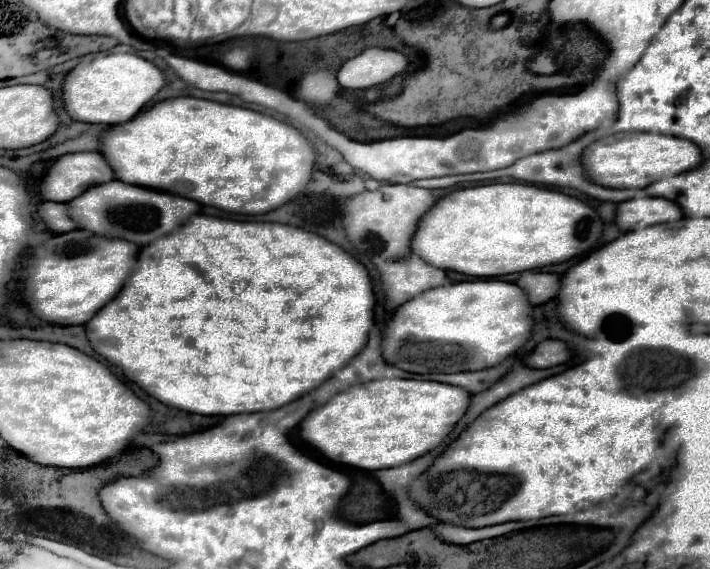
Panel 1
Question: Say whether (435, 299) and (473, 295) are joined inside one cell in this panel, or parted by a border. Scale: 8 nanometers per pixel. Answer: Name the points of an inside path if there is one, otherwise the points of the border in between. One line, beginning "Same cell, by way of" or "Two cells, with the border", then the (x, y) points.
Same cell, by way of (454, 300)

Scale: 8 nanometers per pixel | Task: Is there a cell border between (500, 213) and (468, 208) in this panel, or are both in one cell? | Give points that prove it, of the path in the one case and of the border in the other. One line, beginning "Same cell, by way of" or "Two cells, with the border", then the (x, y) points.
Same cell, by way of (472, 213)

